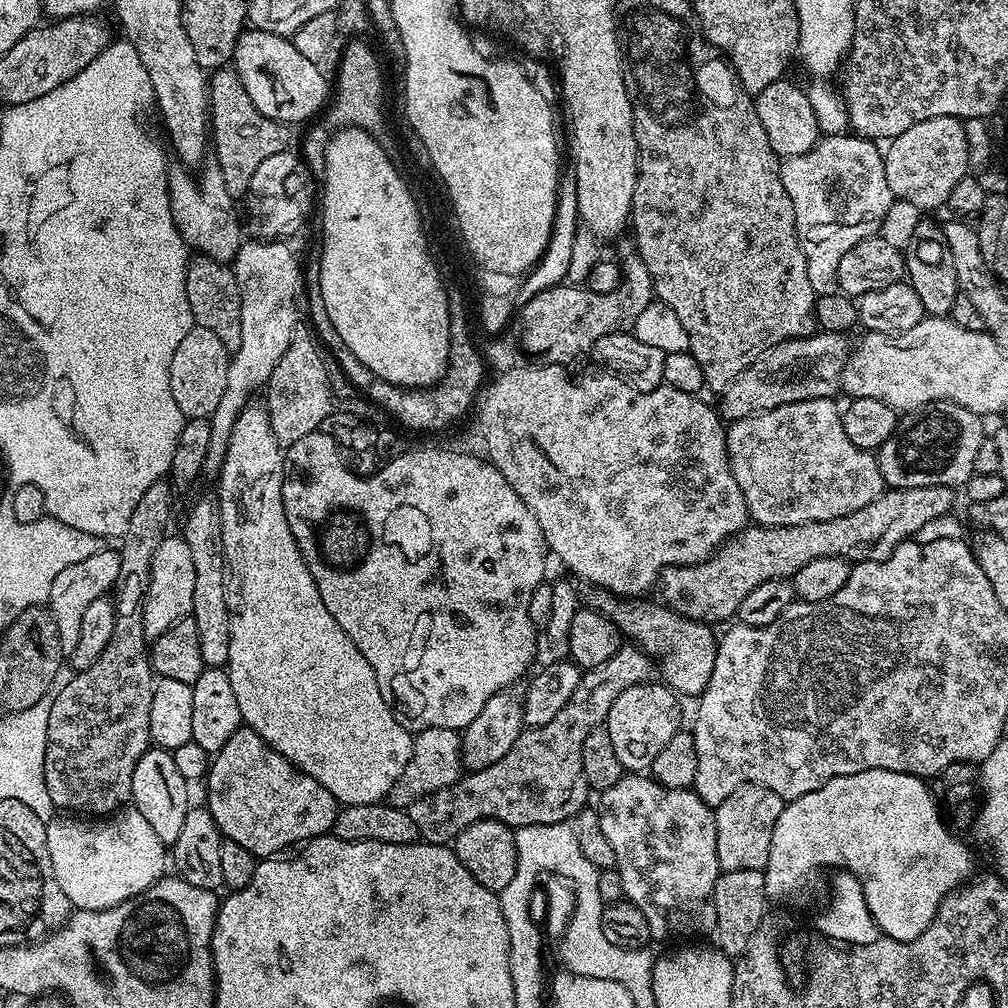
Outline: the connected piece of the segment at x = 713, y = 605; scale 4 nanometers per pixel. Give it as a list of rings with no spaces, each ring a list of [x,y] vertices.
[[[946,486],[894,488],[881,492],[874,502],[862,506],[862,510],[838,518],[785,528],[745,527],[743,532],[721,544],[707,560],[664,569],[658,581],[659,599],[678,615],[709,626],[716,626],[719,620],[731,621],[740,611],[742,598],[754,586],[791,578],[806,562],[835,556],[849,562],[890,558],[896,547],[915,538],[926,522],[949,515],[955,509],[952,507],[956,504],[956,494],[956,488]]]

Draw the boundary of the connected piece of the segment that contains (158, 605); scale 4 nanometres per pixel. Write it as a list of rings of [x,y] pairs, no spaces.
[[[169,534],[164,537],[162,546],[154,553],[154,562],[150,562],[150,582],[144,595],[142,626],[145,641],[157,640],[170,626],[192,615],[194,602],[194,561],[190,555],[190,546],[186,546],[183,535]]]

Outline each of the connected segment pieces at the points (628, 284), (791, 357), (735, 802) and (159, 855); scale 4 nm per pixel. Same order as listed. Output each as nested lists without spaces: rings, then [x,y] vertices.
[[[631,243],[622,245],[620,252],[621,256],[618,256],[620,285],[610,290],[610,294],[594,294],[584,286],[557,286],[542,294],[534,294],[530,302],[522,305],[518,312],[518,320],[520,318],[518,344],[523,355],[525,352],[528,358],[536,362],[572,366],[579,356],[587,357],[591,353],[598,338],[606,338],[606,334],[615,332],[628,332],[635,326],[638,322],[638,314],[642,314],[642,310],[646,310],[646,306],[654,302],[652,279],[650,270],[646,270],[646,262],[642,262],[642,258],[635,252]]]
[[[817,331],[815,334],[810,336],[803,336],[797,340],[783,340],[781,344],[775,344],[772,349],[768,352],[763,352],[760,357],[758,357],[755,362],[748,367],[736,381],[732,383],[729,388],[725,388],[722,395],[719,397],[720,404],[718,403],[718,411],[725,421],[731,422],[734,420],[741,420],[746,418],[751,413],[754,412],[765,412],[766,410],[774,410],[778,406],[786,406],[790,402],[802,402],[803,400],[813,400],[814,398],[832,398],[839,393],[842,388],[842,381],[844,378],[844,367],[848,361],[850,355],[850,343],[848,344],[849,337],[847,335],[841,334],[839,332],[821,332]]]
[[[743,784],[727,796],[714,811],[716,814],[716,837],[718,862],[721,872],[730,870],[763,870],[770,858],[770,846],[774,838],[774,826],[778,814],[782,814],[786,801],[766,786]]]
[[[134,806],[125,807],[107,818],[73,818],[68,814],[61,817],[61,820],[53,818],[47,821],[48,849],[50,862],[54,866],[54,878],[58,878],[58,886],[62,886],[62,894],[66,894],[73,909],[97,912],[118,906],[123,900],[135,900],[154,881],[165,875],[166,846],[158,834],[154,834],[150,822],[146,822]]]

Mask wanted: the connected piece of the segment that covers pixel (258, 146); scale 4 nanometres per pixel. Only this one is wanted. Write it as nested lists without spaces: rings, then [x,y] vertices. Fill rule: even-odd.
[[[232,66],[215,69],[208,76],[208,111],[214,152],[216,148],[214,160],[222,170],[226,194],[230,194],[233,201],[243,201],[248,194],[250,178],[254,178],[254,170],[258,170],[265,158],[271,158],[289,147],[284,137],[285,125],[266,118],[266,114],[250,102],[250,94],[246,94],[246,86],[242,86],[242,78],[238,78]]]

